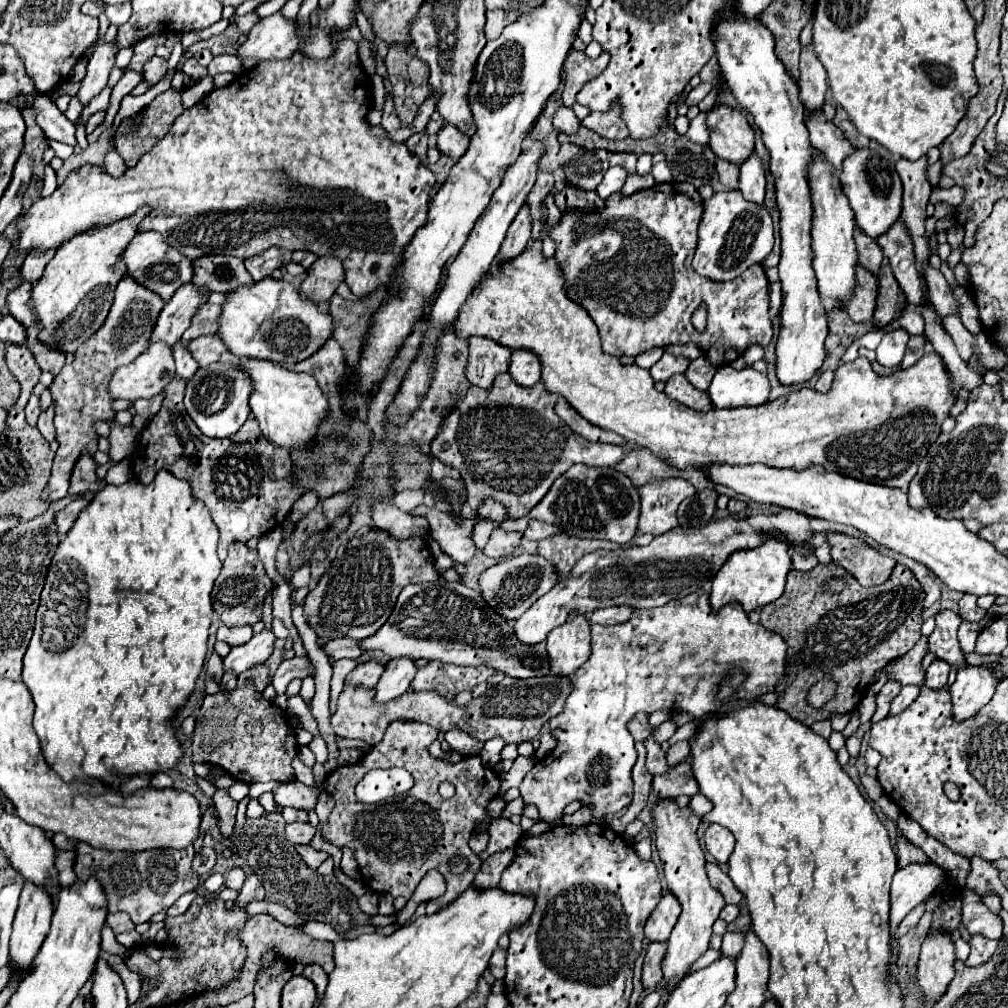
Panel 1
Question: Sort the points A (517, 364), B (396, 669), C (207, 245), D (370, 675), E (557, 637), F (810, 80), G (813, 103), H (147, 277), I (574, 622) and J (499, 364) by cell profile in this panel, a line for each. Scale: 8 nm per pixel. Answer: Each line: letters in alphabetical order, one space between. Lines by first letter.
A
B
C
D
E I
F G
H
J

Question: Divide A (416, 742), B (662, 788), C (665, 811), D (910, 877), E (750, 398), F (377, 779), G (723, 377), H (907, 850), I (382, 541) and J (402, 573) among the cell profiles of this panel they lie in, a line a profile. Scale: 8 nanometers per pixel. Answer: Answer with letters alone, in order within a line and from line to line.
A
B
C
D
E G
F
H
I J

